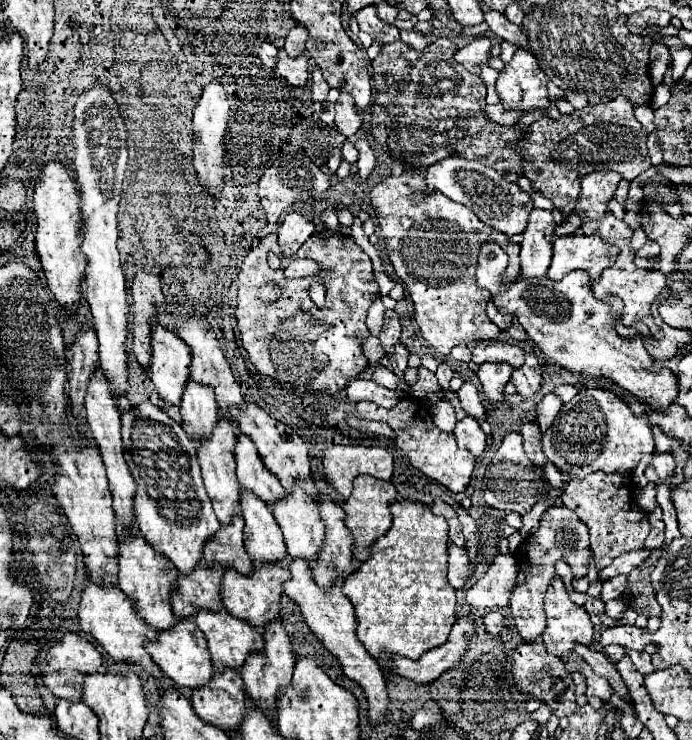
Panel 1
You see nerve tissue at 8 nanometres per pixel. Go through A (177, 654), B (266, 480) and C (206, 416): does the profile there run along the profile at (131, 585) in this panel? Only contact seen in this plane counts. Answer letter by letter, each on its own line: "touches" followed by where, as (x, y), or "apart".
A: touches (168, 628)
B: apart
C: apart

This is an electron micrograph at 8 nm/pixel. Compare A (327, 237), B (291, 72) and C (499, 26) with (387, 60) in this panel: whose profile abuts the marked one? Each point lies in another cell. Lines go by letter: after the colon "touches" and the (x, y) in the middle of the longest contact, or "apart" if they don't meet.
A: apart
B: apart
C: apart

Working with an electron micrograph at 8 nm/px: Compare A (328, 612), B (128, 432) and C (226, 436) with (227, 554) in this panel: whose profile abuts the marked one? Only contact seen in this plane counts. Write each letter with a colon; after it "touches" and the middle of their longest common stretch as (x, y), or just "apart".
A: apart
B: touches (207, 541)
C: touches (230, 520)

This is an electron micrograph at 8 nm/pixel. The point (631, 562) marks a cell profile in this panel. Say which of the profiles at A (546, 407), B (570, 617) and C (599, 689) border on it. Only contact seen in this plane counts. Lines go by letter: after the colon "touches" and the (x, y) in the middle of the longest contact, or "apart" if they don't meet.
A: apart
B: apart
C: apart

